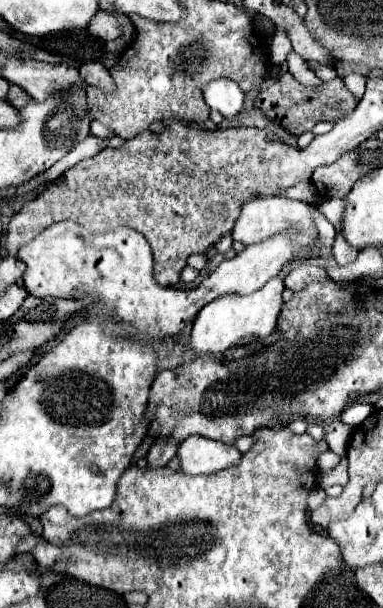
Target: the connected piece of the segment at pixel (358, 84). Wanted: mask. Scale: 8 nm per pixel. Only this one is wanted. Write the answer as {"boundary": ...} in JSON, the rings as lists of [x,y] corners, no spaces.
{"boundary":[[[349,73],[343,81],[345,81],[347,89],[349,89],[351,93],[355,93],[357,99],[361,99],[361,95],[365,93],[365,77],[359,75],[359,73]]]}

